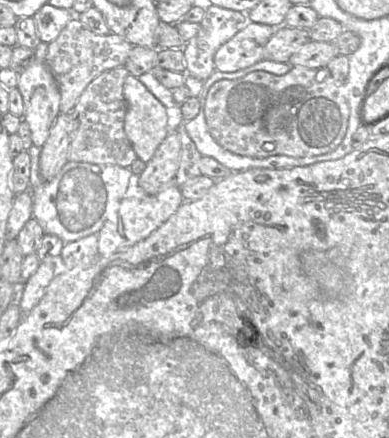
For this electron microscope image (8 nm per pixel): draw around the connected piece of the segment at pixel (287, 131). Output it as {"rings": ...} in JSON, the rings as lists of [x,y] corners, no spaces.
{"rings":[[[337,55],[321,67],[291,66],[286,74],[280,76],[257,70],[238,79],[218,80],[209,88],[204,103],[208,131],[222,148],[240,156],[312,157],[327,154],[337,148],[347,131],[350,107],[345,82],[348,73],[348,56]]]}

